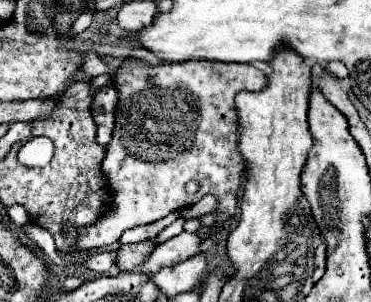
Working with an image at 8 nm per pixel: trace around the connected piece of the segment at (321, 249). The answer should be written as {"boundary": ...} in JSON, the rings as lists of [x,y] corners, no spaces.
{"boundary":[[[321,243],[315,249],[315,273],[313,273],[313,283],[317,283],[325,273],[325,243]]]}

